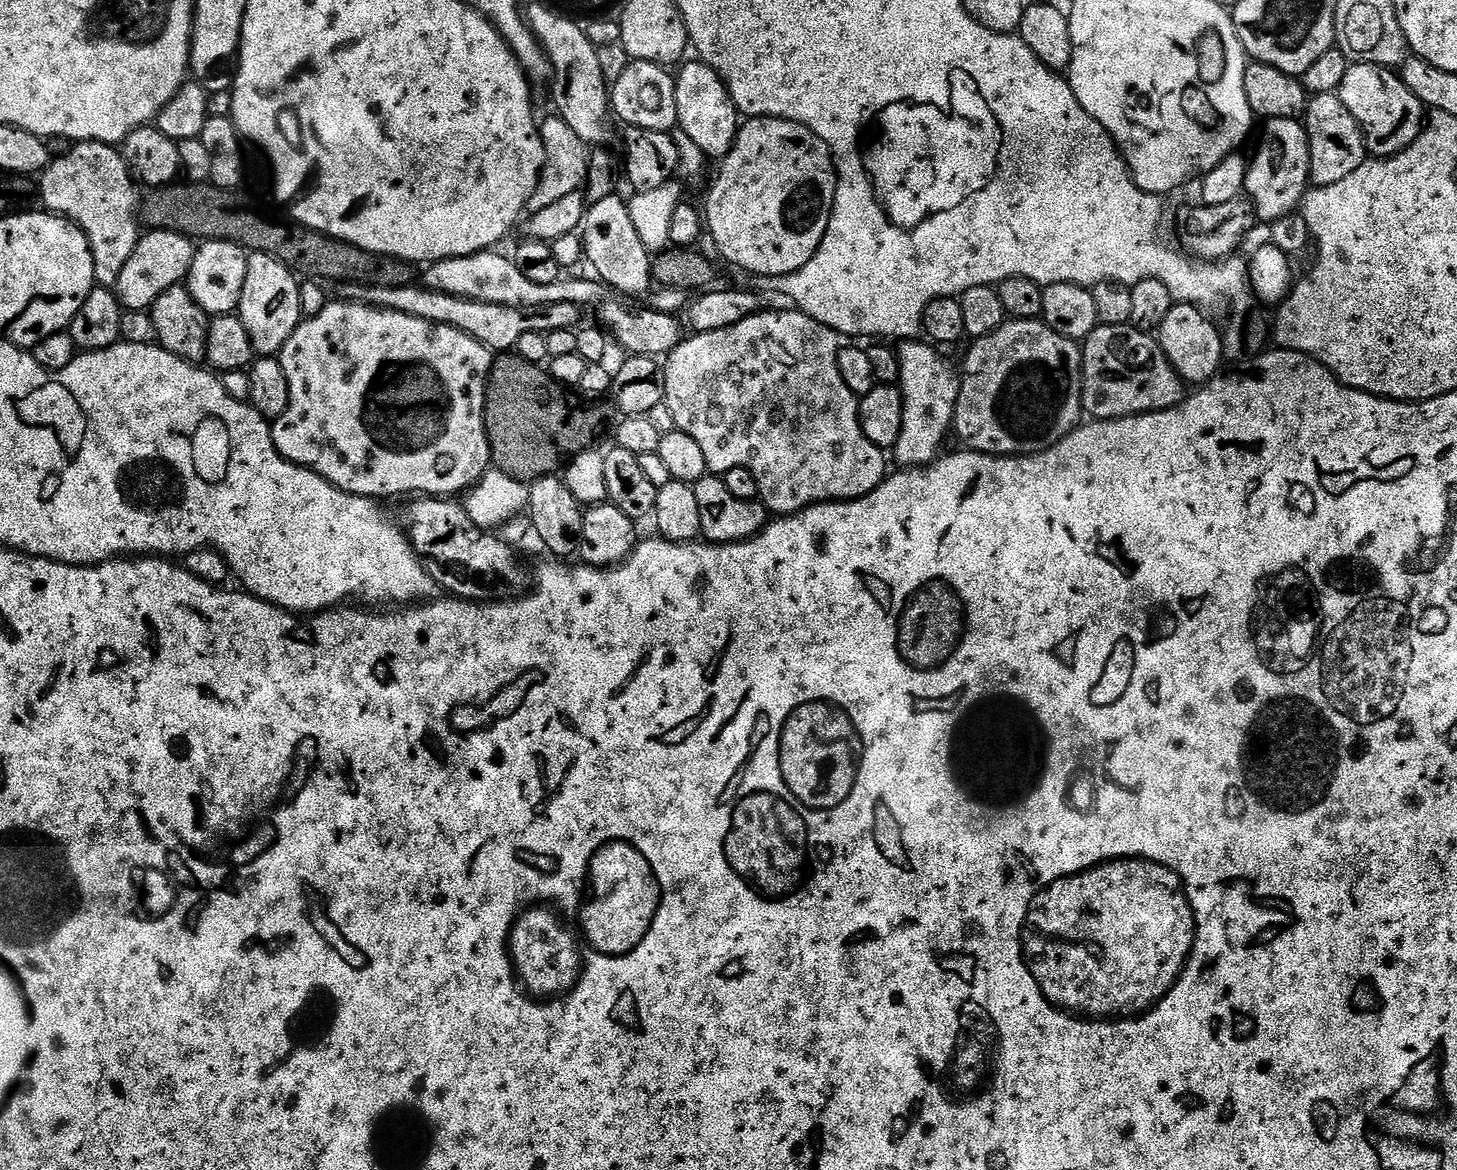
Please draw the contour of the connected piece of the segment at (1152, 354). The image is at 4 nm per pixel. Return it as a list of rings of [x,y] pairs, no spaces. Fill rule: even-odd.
[[[1100,324],[1082,344],[1082,408],[1093,421],[1161,412],[1186,399],[1186,385],[1160,349],[1159,339],[1129,325]]]

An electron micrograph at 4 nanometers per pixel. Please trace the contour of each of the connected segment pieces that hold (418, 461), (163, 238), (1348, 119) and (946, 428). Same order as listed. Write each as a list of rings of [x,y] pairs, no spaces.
[[[328,302],[317,317],[301,319],[278,353],[286,382],[290,382],[290,406],[286,414],[271,421],[272,441],[281,456],[301,468],[317,472],[323,480],[348,492],[352,496],[408,496],[420,492],[425,497],[452,498],[455,492],[463,493],[479,484],[492,464],[492,451],[484,425],[484,391],[488,388],[488,371],[492,368],[493,353],[482,342],[454,330],[450,326],[438,326],[420,318],[410,318],[401,312],[389,312],[383,308],[371,308],[368,304]]]
[[[152,230],[141,235],[140,241],[136,243],[134,254],[130,254],[130,262],[122,266],[122,274],[114,285],[117,300],[129,312],[143,312],[151,309],[152,303],[163,292],[177,287],[187,277],[195,256],[196,248],[193,241],[177,232]]]
[[[1336,92],[1312,96],[1302,117],[1304,133],[1308,135],[1308,175],[1317,188],[1334,186],[1349,174],[1354,174],[1366,159],[1364,136],[1350,110],[1341,102]]]
[[[904,342],[899,345],[900,383],[904,409],[902,410],[902,434],[894,455],[901,469],[922,468],[941,455],[940,443],[950,432],[956,415],[956,403],[960,393],[960,376],[939,356],[931,343]]]

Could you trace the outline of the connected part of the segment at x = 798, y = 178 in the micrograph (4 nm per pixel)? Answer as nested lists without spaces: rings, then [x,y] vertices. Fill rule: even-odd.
[[[757,116],[745,119],[739,125],[736,141],[732,143],[732,148],[727,156],[719,161],[719,164],[720,173],[717,174],[716,181],[713,182],[712,189],[708,192],[706,232],[713,236],[721,257],[724,260],[728,259],[734,267],[741,268],[744,272],[753,272],[756,276],[783,278],[795,274],[799,268],[806,266],[806,262],[810,262],[810,258],[816,253],[822,238],[826,234],[834,206],[834,198],[836,197],[836,169],[832,167],[832,153],[829,148],[806,126],[802,126],[798,122],[790,122],[782,118],[770,118],[769,116]]]

